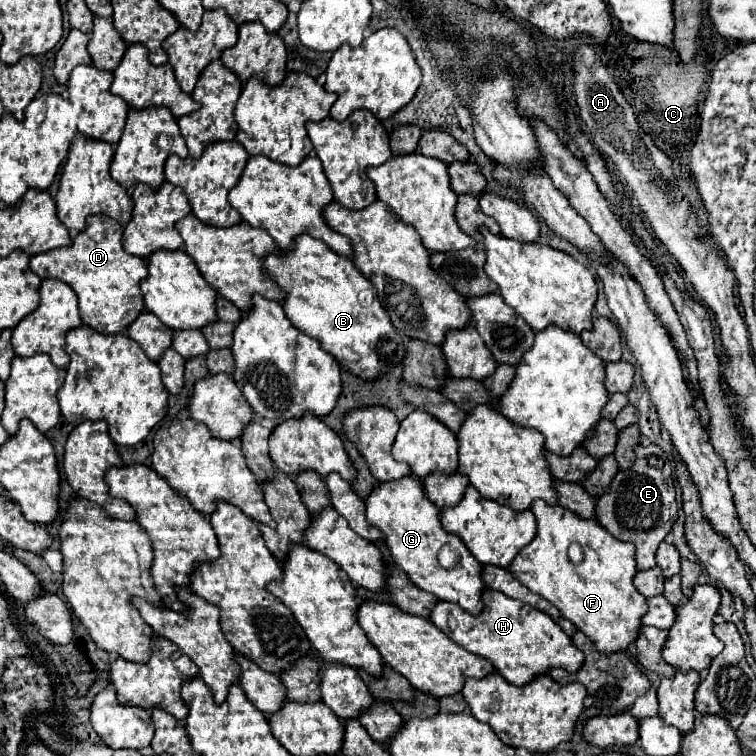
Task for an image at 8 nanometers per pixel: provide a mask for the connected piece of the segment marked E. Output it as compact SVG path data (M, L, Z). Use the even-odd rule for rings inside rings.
M637 445L637 459L629 471L619 471L611 483L611 491L597 499L597 521L617 539L631 541L637 547L637 569L653 569L657 565L655 553L659 543L667 537L671 527L677 521L677 503L675 503L675 483L671 461L657 445ZM655 455L663 461L663 467L657 469L649 465L649 457Z

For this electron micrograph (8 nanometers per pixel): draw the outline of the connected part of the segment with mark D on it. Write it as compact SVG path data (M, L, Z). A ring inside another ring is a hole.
M93 215L87 221L87 229L81 231L75 239L73 245L69 249L53 249L47 253L39 253L35 257L31 257L31 269L33 273L37 273L41 279L61 279L65 281L79 297L79 311L81 311L81 319L85 325L89 325L91 329L99 331L99 333L121 333L125 331L137 317L139 313L143 313L145 303L143 303L143 293L141 293L141 281L143 277L149 275L147 271L147 261L141 257L131 257L129 253L125 253L123 249L123 225L107 215Z

